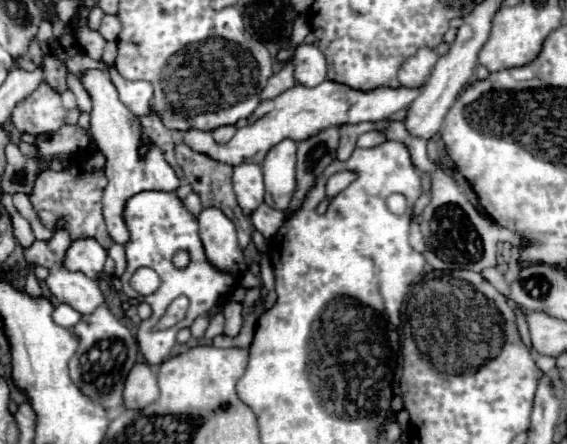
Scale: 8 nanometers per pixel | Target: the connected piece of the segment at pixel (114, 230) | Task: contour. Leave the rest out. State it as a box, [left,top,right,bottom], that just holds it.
[82,70,180,244]

